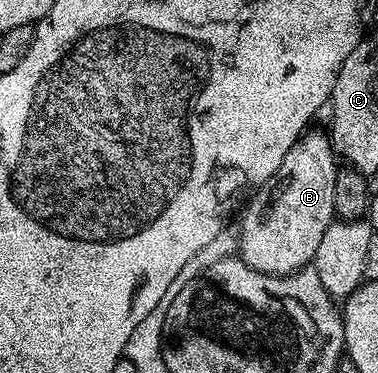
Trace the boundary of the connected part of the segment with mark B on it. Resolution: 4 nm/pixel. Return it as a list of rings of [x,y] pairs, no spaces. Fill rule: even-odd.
[[[308,129],[300,135],[289,153],[277,165],[277,173],[268,183],[254,192],[247,212],[241,217],[240,247],[238,254],[253,269],[263,275],[277,275],[286,277],[294,271],[304,270],[314,260],[317,245],[321,245],[321,237],[325,237],[325,229],[336,218],[335,214],[335,186],[339,176],[340,164],[335,164],[337,153],[331,147],[331,137],[326,130],[314,131]]]

